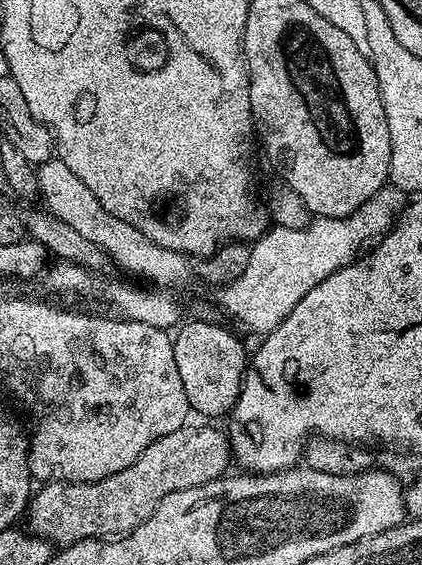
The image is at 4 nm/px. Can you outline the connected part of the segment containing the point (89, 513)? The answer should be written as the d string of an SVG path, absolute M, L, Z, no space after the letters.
M198 422L202 424L187 423L180 430L172 430L172 434L164 434L132 466L112 474L108 478L100 478L96 482L46 482L42 488L33 493L28 505L28 520L30 516L29 531L33 535L48 538L51 545L65 546L75 544L81 540L97 540L99 538L117 538L125 536L136 526L140 526L148 517L168 498L168 494L176 494L176 490L192 490L192 486L204 486L204 482L221 480L227 475L229 464L232 464L232 453L227 433L213 428L213 423Z

